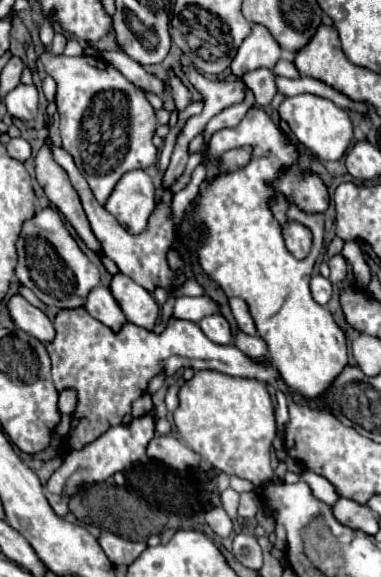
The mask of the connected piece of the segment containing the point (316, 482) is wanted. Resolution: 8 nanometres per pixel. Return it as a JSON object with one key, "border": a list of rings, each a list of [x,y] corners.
{"border":[[[305,471],[301,477],[303,477],[303,481],[309,483],[313,495],[315,495],[319,501],[325,501],[325,503],[329,503],[329,505],[335,505],[335,503],[337,503],[339,493],[337,493],[335,485],[331,485],[327,479],[323,479],[321,475],[311,473],[311,471]]]}

